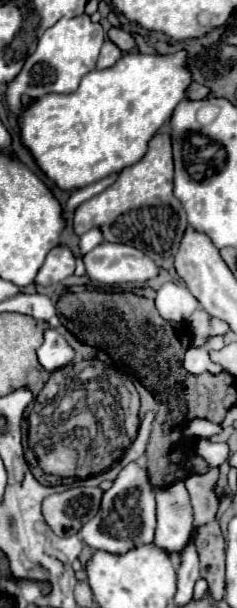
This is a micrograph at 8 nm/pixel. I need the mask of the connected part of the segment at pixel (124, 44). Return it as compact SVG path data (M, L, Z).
M111 27L109 31L107 31L107 37L121 49L121 51L131 51L133 47L135 47L135 41L133 41L133 37L127 33L127 31L123 31L123 29L117 29L117 27Z

